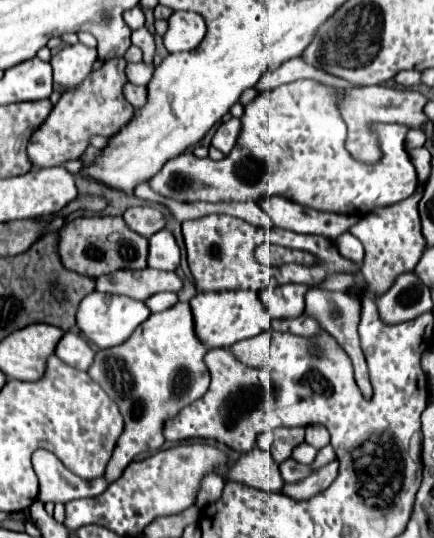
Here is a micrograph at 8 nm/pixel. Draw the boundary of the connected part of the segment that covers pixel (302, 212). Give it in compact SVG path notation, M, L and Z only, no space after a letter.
M270 196L260 202L262 210L272 218L274 226L284 230L294 230L298 234L320 234L324 238L336 240L340 234L348 232L352 224L356 224L358 216L332 214L312 210L308 206L300 206L282 196Z

